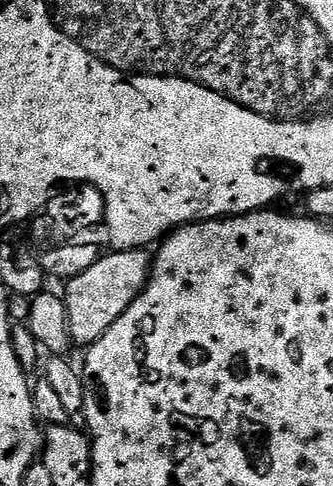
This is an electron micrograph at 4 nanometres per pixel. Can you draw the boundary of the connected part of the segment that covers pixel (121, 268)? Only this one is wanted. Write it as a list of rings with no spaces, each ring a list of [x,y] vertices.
[[[112,250],[110,254],[104,254],[89,269],[85,269],[85,273],[66,284],[65,302],[69,313],[69,329],[76,344],[90,345],[98,341],[133,305],[135,299],[145,290],[147,280],[151,278],[152,268],[149,266],[146,250]]]

